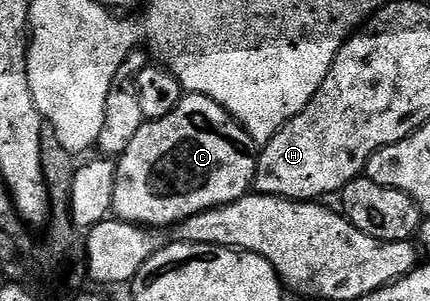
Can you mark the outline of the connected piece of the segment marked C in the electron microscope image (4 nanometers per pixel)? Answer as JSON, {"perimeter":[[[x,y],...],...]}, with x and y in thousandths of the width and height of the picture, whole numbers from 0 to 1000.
{"perimeter":[[[428,312],[421,349],[412,349],[412,362],[402,362],[402,375],[393,375],[393,389],[335,402],[328,429],[319,429],[319,455],[309,455],[300,495],[291,495],[291,508],[274,518],[267,558],[267,625],[263,628],[265,711],[291,731],[293,741],[321,741],[326,754],[340,761],[395,761],[409,744],[428,741],[433,728],[458,708],[484,701],[498,688],[521,688],[542,668],[551,668],[563,648],[577,645],[593,605],[593,565],[600,545],[595,478],[586,475],[574,432],[512,342],[474,316]]]}

